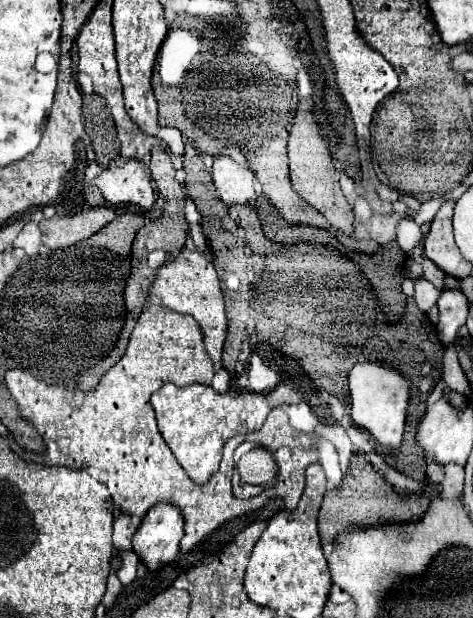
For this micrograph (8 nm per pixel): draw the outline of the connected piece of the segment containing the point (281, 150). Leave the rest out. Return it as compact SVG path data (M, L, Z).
M281 132L281 136L273 136L269 144L261 144L261 152L257 152L257 160L253 160L253 170L255 176L259 178L263 192L269 196L269 200L275 204L275 208L285 214L285 220L289 224L311 224L317 228L329 228L327 220L321 220L319 212L313 212L309 204L301 200L301 196L291 188L289 180L289 168L287 168L287 136L289 132Z

